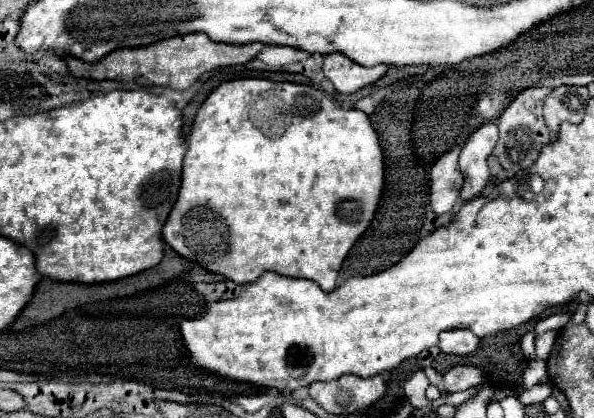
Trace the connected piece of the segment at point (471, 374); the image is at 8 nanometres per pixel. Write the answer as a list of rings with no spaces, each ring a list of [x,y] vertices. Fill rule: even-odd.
[[[456,365],[444,375],[444,385],[448,391],[464,391],[484,381],[482,371],[468,365]]]

